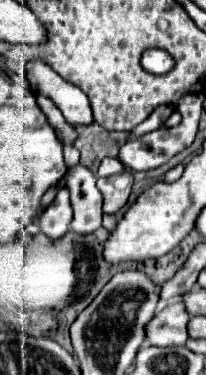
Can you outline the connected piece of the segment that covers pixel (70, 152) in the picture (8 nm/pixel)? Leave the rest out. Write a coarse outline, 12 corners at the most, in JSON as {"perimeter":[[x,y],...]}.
{"perimeter":[[74,145],[64,146],[67,167],[79,163],[80,152]]}

